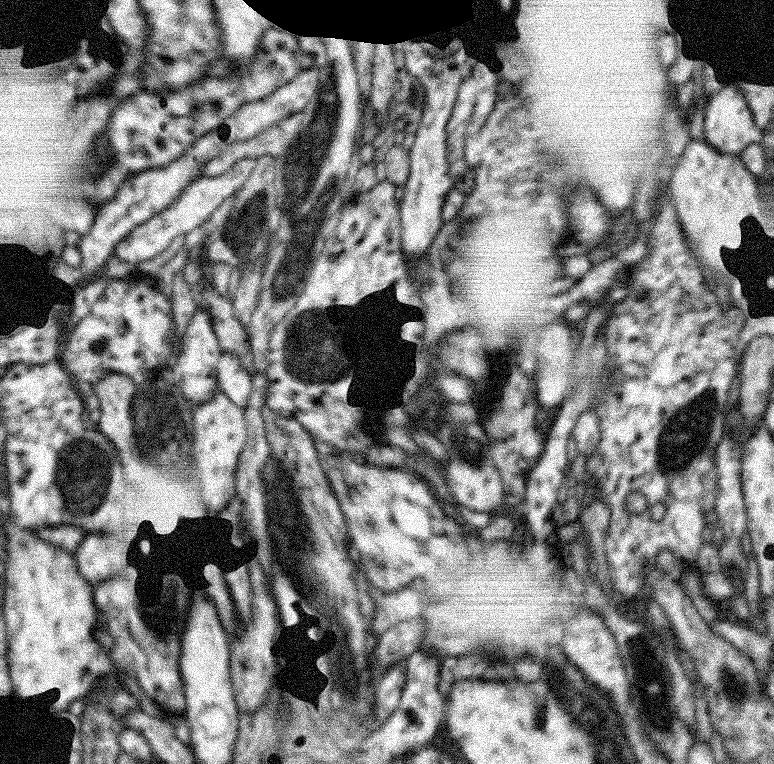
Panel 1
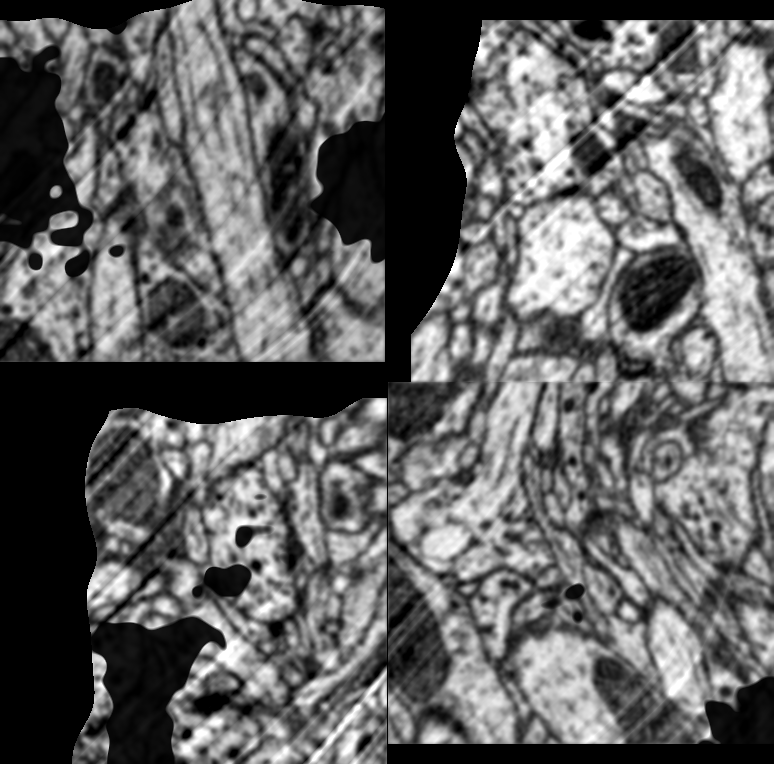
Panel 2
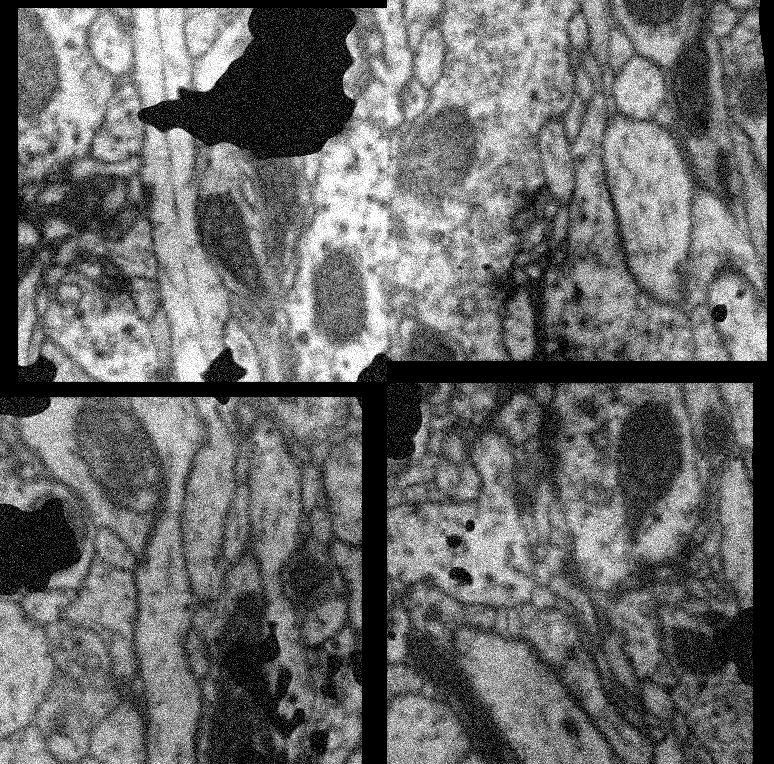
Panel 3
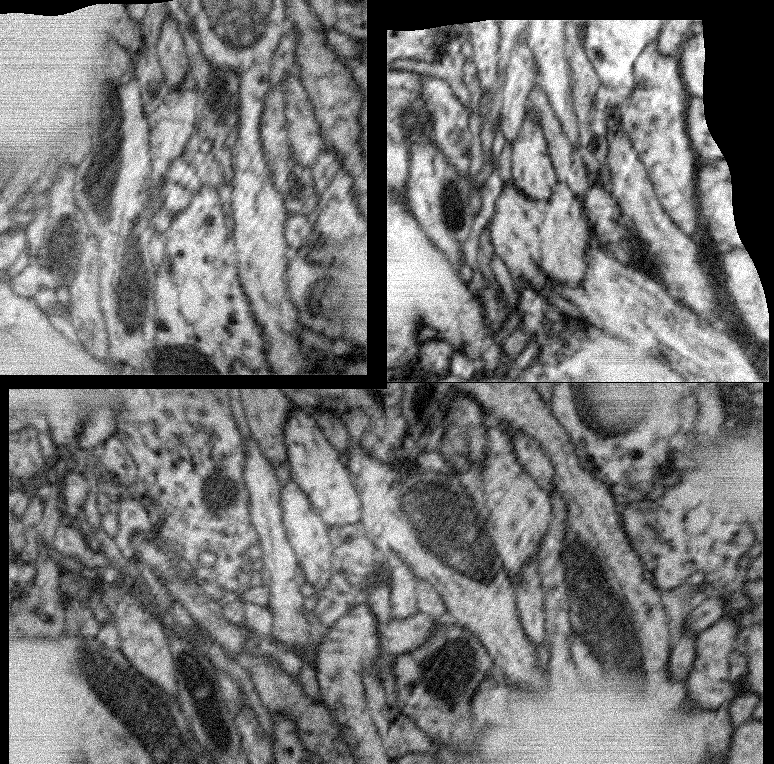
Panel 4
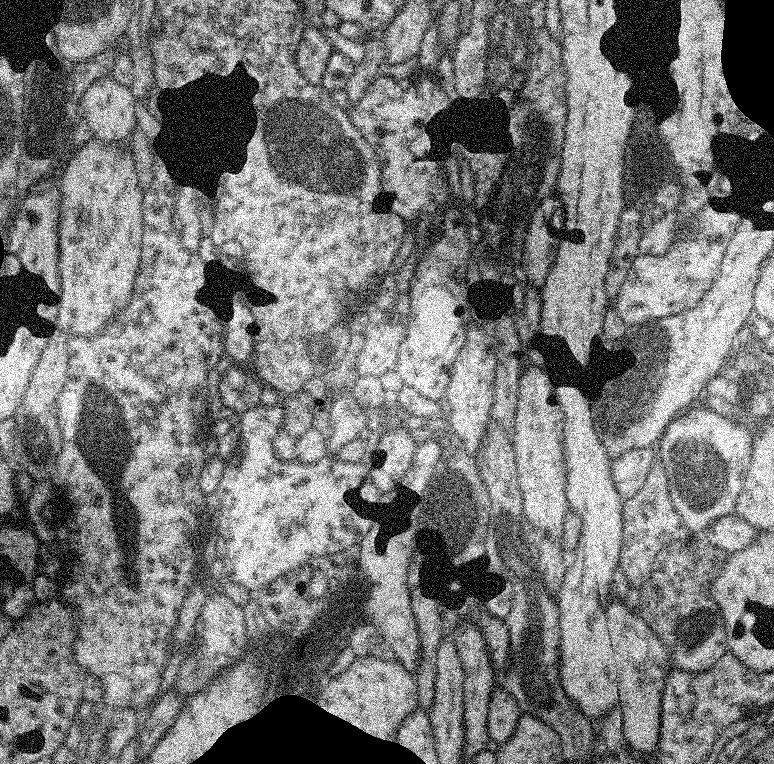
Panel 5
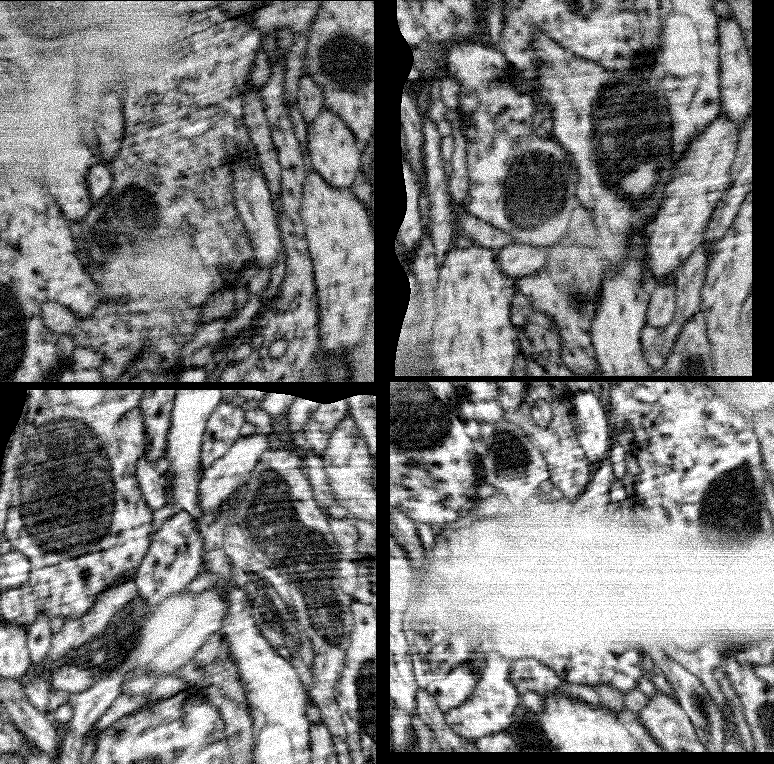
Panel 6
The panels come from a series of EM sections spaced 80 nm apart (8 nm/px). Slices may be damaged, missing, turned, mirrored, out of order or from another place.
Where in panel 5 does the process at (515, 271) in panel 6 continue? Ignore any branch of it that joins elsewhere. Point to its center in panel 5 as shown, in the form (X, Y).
(731, 533)

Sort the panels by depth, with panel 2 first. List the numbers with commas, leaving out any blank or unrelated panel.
2, 4, 1, 6, 3, 5

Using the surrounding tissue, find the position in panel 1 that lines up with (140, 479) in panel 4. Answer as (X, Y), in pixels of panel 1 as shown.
(606, 444)

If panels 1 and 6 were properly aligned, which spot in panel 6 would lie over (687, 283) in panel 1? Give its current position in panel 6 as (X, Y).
(313, 332)

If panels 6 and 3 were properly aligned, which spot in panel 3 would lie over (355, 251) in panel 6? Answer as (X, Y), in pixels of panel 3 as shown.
(659, 164)

